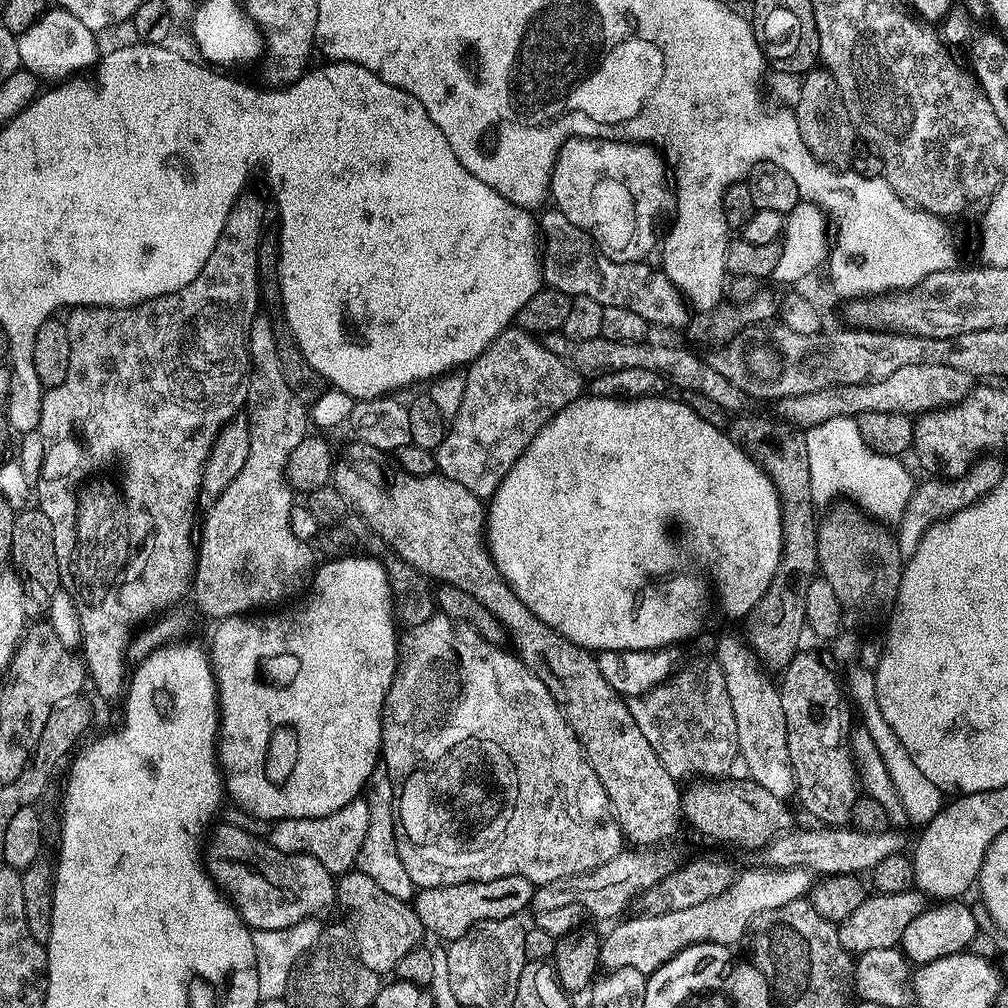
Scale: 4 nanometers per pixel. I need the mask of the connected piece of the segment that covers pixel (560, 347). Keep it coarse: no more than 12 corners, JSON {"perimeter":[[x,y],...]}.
{"perimeter":[[543,333],[550,354],[581,377],[654,370],[725,412],[745,411],[744,389],[703,355],[672,344],[571,340]]}

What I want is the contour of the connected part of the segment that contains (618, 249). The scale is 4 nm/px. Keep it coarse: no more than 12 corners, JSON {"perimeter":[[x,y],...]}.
{"perimeter":[[576,136],[550,196],[603,256],[639,264],[674,204],[647,142]]}

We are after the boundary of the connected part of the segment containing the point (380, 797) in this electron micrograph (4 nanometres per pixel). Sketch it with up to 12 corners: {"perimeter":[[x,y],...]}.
{"perimeter":[[388,769],[370,774],[370,824],[355,867],[390,898],[414,896],[396,845]]}

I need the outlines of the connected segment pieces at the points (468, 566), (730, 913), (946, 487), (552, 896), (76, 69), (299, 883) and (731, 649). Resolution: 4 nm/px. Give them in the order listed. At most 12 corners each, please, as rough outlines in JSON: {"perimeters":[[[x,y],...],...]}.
{"perimeters":[[[337,459],[331,487],[514,636],[620,831],[664,842],[681,785],[596,656],[514,594],[466,486]],[[748,868],[718,898],[613,923],[605,969],[657,972],[695,944],[736,946],[803,900],[807,868]],[[988,454],[963,478],[913,487],[894,528],[901,556],[930,525],[985,496],[1006,475]],[[668,846],[621,850],[592,872],[554,878],[531,911],[582,906],[615,921],[680,867]],[[57,7],[16,36],[23,71],[64,82],[98,60],[97,33]],[[236,824],[202,863],[251,929],[282,930],[336,900],[333,873]],[[724,636],[739,759],[762,790],[796,791],[780,689],[747,643]]]}

